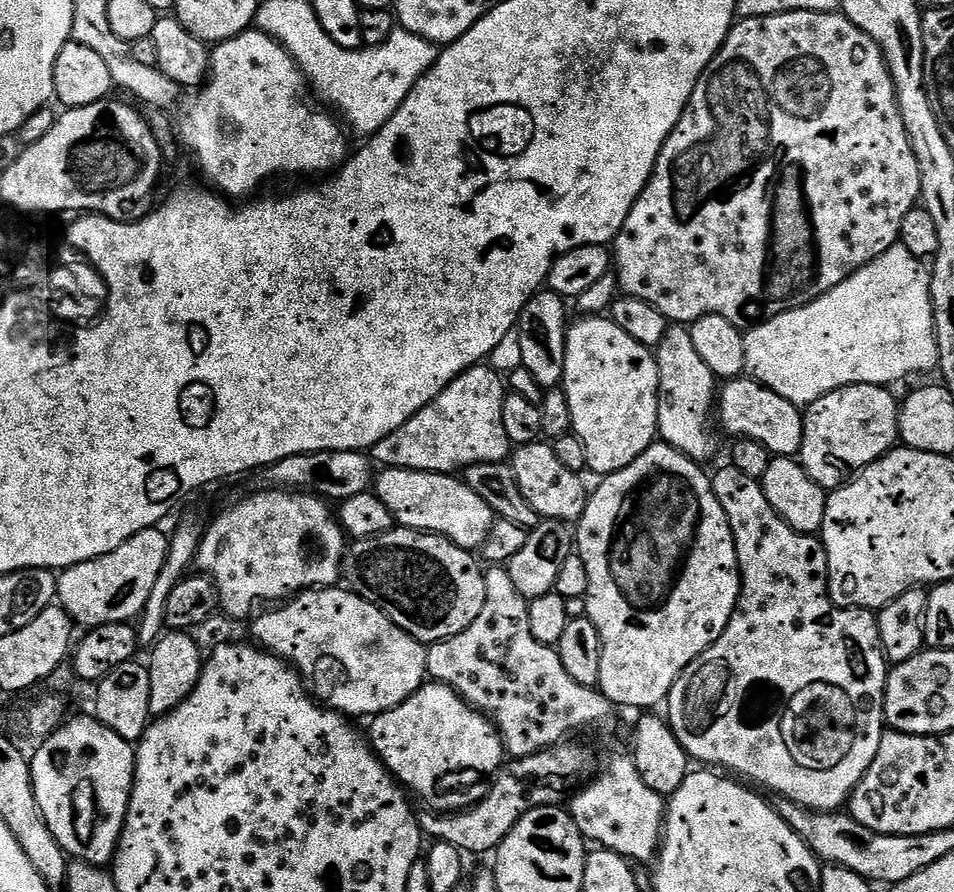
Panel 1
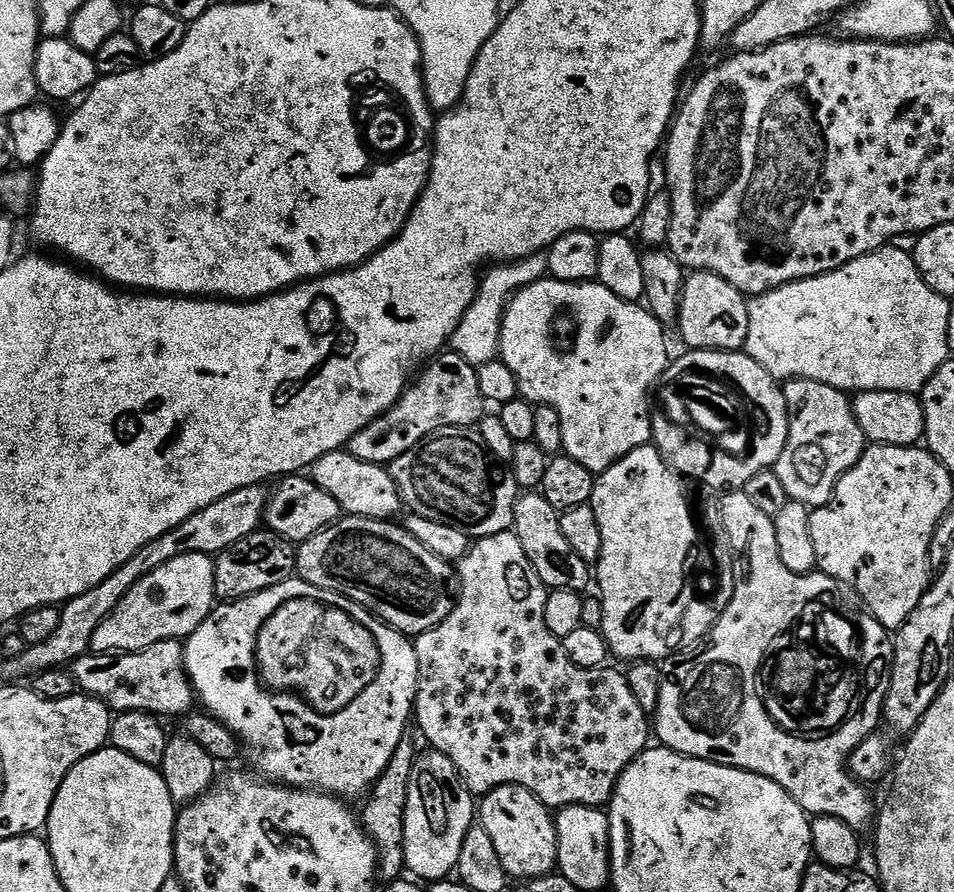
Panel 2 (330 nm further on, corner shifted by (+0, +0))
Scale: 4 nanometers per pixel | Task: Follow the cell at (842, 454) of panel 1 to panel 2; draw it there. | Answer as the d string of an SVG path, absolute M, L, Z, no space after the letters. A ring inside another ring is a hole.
M813 380L787 381L783 390L788 403L788 437L774 470L790 500L802 502L808 509L815 510L832 501L836 483L860 461L866 441L862 426L858 426L858 418L854 418L849 393L839 392L834 386L826 386Z

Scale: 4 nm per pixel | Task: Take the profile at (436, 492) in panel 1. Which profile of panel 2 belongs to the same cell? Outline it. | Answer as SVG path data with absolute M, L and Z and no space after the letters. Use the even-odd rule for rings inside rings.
M347 450L322 454L312 463L310 479L314 481L334 502L338 502L341 513L361 516L371 520L387 520L399 517L402 512L400 491L391 471L383 464L371 464L354 458Z

